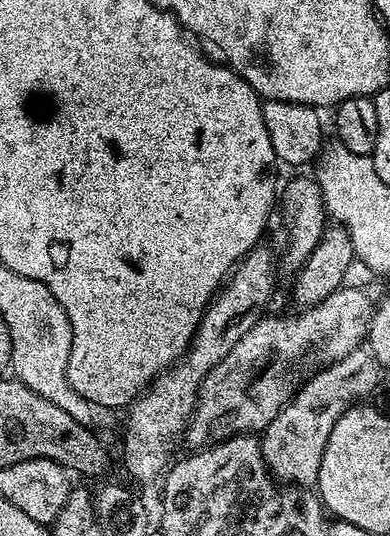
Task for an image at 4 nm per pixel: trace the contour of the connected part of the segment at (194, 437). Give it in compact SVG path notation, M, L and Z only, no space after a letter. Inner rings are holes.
M344 285L336 293L330 294L320 305L303 308L296 317L272 317L265 315L258 319L256 325L232 347L228 356L217 363L204 377L198 387L197 404L188 424L190 447L200 449L211 441L230 438L239 434L257 434L263 432L272 419L291 400L295 389L294 367L310 350L322 355L327 362L338 361L354 352L365 342L369 332L370 316L373 315L374 301L369 295L351 285Z

